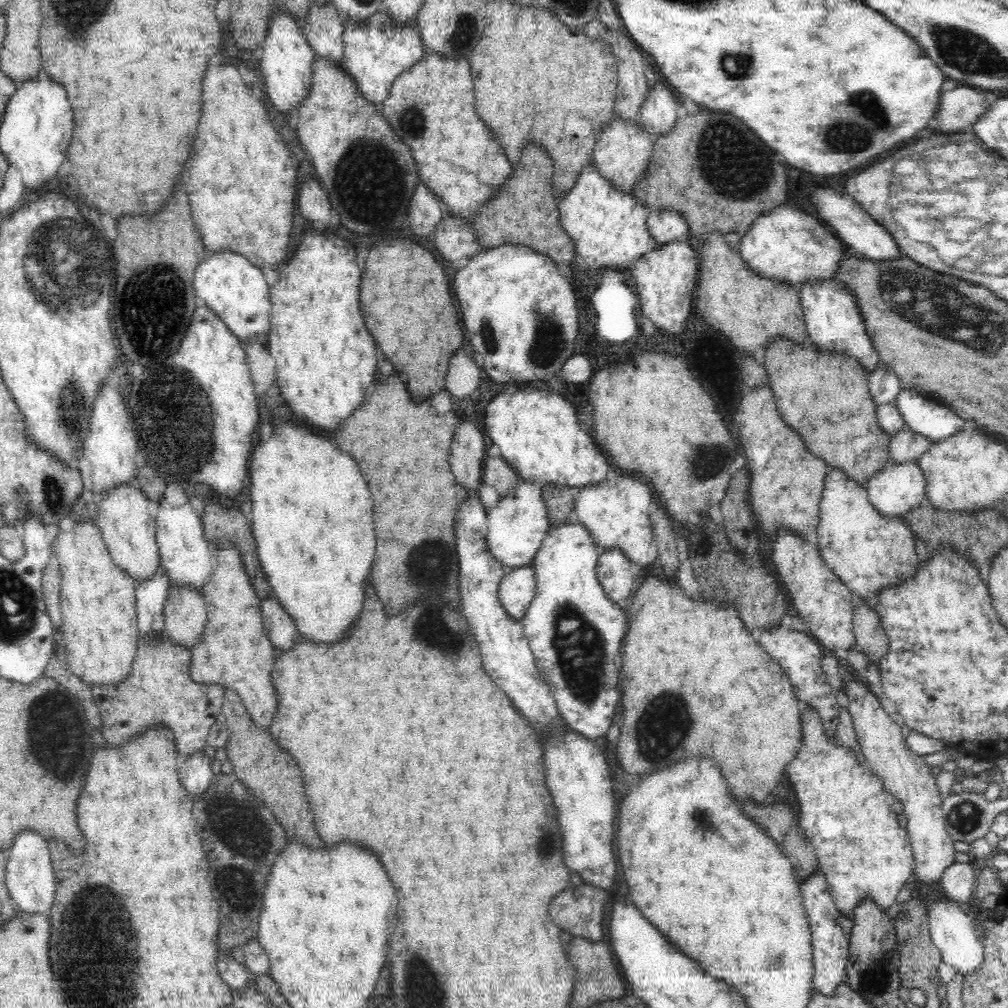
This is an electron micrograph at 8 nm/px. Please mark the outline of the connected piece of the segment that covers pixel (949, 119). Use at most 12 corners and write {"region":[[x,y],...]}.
{"region":[[961,85],[940,91],[938,132],[966,134],[988,101]]}

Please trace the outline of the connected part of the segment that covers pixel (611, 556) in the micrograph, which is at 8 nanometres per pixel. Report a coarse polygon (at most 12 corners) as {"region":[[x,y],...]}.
{"region":[[616,548],[599,553],[597,577],[607,597],[625,608],[635,568]]}

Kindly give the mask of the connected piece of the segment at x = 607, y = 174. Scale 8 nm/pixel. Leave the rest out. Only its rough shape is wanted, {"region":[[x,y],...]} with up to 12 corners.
{"region":[[614,115],[592,165],[634,194],[654,150],[639,123]]}

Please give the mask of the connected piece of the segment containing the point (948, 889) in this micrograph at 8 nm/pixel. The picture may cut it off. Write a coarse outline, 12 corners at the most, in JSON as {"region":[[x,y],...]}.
{"region":[[976,862],[946,868],[944,892],[961,908],[974,900]]}

